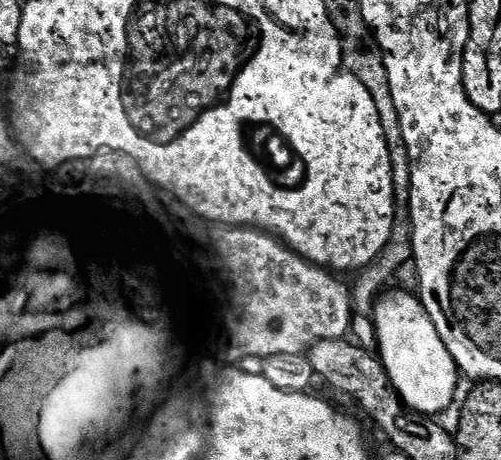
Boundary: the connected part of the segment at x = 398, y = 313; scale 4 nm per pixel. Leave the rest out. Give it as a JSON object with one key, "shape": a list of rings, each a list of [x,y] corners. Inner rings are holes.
{"shape":[[[385,291],[376,301],[374,319],[380,361],[407,408],[421,416],[439,417],[439,412],[451,406],[456,387],[462,381],[462,373],[454,358],[450,358],[450,350],[446,342],[442,342],[421,297],[406,291],[393,291]]]}

